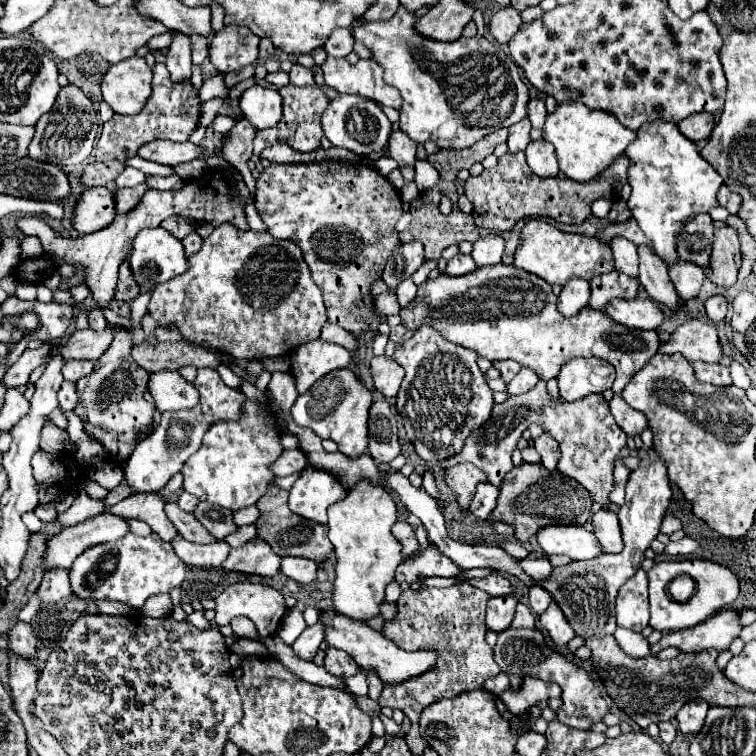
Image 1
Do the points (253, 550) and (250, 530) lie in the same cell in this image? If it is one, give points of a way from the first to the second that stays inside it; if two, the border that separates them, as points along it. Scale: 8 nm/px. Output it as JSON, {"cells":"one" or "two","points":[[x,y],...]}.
{"cells":"two","points":[[231,548],[238,549],[238,547],[242,547],[242,545],[246,545],[248,541],[252,541],[256,538]]}

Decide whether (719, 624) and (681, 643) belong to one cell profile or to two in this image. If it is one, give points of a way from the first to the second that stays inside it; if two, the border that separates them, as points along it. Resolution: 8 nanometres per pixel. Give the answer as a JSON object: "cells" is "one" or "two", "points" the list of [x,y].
{"cells":"one","points":[[702,644]]}

